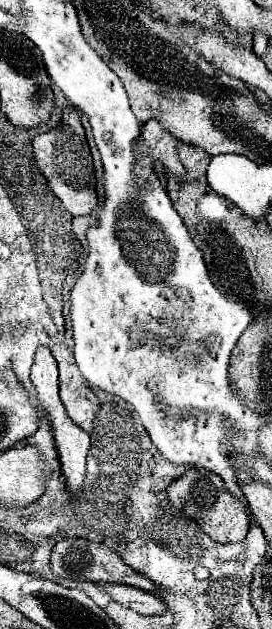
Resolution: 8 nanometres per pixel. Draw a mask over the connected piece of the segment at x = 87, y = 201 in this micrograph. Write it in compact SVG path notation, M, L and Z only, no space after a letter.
M68 106L62 114L62 120L50 132L38 134L34 140L34 158L38 170L48 180L48 185L54 194L64 202L66 210L74 216L90 214L96 208L96 178L94 178L94 164L90 146L84 136L84 128L80 124L80 112L74 106Z

